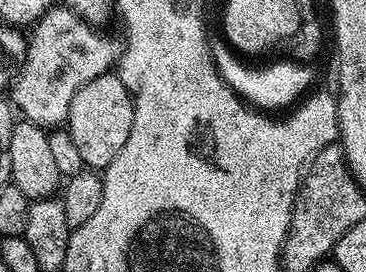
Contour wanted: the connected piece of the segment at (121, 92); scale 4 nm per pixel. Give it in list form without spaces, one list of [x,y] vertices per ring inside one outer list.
[[[117,73],[101,74],[81,86],[72,96],[68,129],[80,151],[83,167],[95,172],[105,171],[112,160],[116,160],[120,148],[124,148],[128,132],[132,132],[133,119],[134,101]]]

